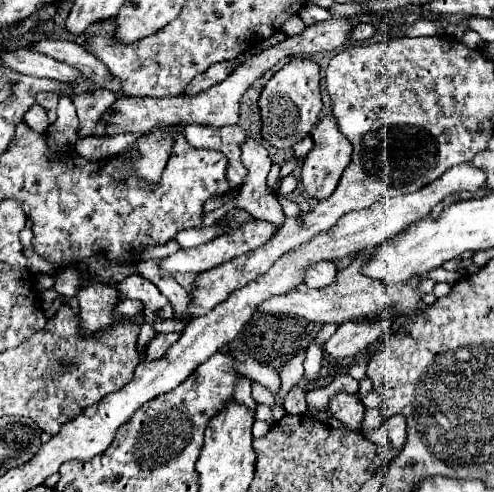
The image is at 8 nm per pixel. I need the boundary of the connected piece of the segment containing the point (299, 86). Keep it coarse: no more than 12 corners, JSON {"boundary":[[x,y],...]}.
{"boundary":[[292,58],[258,98],[262,138],[290,150],[320,118],[320,66]]}

